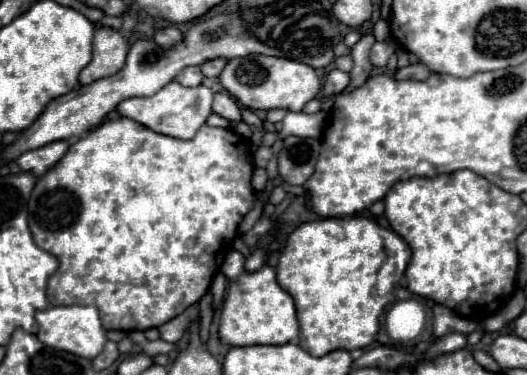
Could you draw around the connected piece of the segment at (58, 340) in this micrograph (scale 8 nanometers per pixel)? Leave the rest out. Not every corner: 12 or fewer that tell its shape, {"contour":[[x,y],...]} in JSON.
{"contour":[[96,307],[36,313],[38,339],[94,359],[104,343]]}

